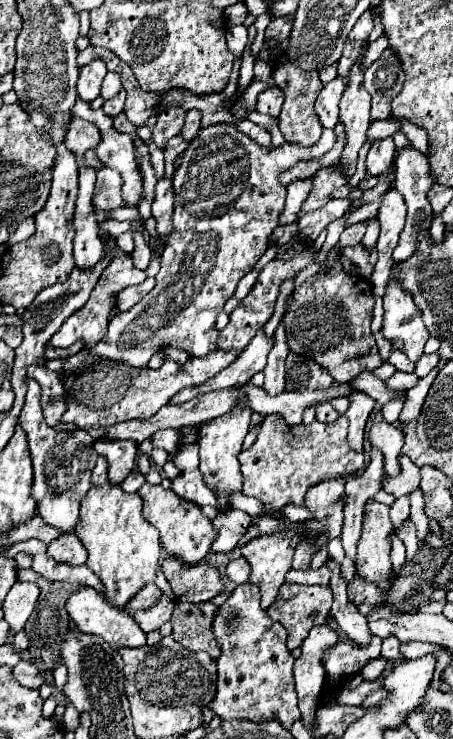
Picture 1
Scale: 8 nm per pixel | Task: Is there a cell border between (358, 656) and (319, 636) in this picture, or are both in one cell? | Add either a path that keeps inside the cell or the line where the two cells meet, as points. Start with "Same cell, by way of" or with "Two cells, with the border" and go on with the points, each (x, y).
Two cells, with the border (322, 699), (321, 694), (324, 690), (326, 678), (324, 655), (332, 647), (334, 647), (334, 645), (336, 645), (337, 642), (342, 641)

